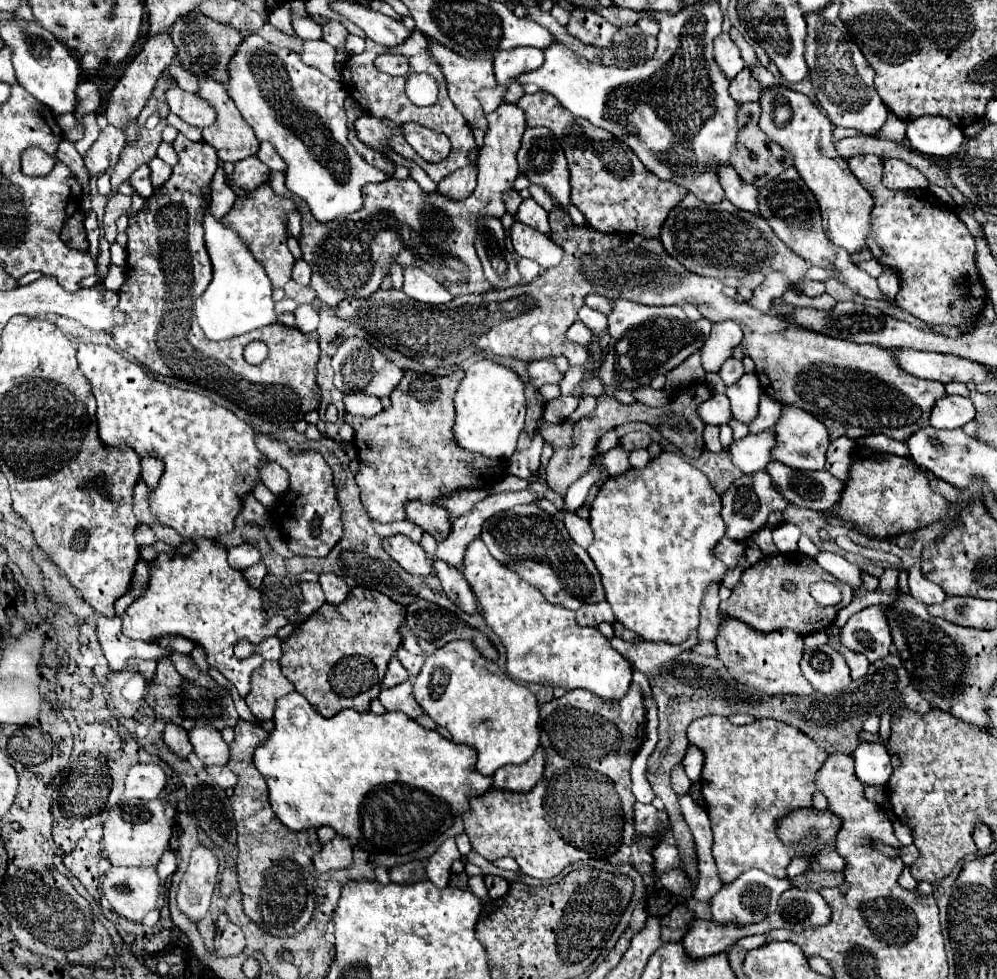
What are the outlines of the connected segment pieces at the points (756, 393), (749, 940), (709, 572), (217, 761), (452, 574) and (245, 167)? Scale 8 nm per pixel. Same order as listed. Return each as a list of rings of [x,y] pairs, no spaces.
[[[744,373],[736,383],[728,385],[726,395],[730,399],[732,417],[744,425],[750,425],[758,415],[760,393],[760,383],[754,373]]]
[[[750,935],[750,937],[742,937],[736,941],[738,947],[744,947],[744,949],[758,949],[766,943],[766,935]]]
[[[670,451],[650,459],[644,469],[628,469],[614,483],[614,487],[602,487],[598,491],[588,519],[594,531],[594,543],[586,551],[602,575],[606,601],[616,619],[646,641],[680,645],[698,627],[698,609],[706,589],[722,581],[728,571],[712,553],[716,543],[726,535],[726,525],[720,517],[720,497],[702,471]]]
[[[210,725],[208,727],[194,727],[188,731],[188,739],[194,747],[196,757],[204,763],[204,767],[226,765],[226,761],[230,757],[230,749],[222,741],[220,731],[216,731]]]
[[[436,561],[434,569],[436,569],[436,577],[440,579],[442,589],[448,595],[448,599],[468,615],[478,613],[478,601],[470,589],[468,581],[464,579],[464,575],[456,567],[450,567],[444,561]]]
[[[248,157],[248,159],[238,161],[234,165],[232,177],[234,177],[236,185],[246,187],[246,189],[254,189],[260,183],[268,181],[268,175],[270,175],[270,169],[264,163],[260,163],[256,157]]]

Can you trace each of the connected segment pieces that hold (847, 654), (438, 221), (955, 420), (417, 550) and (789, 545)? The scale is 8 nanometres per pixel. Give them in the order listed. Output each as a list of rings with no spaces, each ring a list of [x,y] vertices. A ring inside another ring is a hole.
[[[832,625],[832,633],[834,633],[836,639],[830,637],[828,643],[830,643],[838,653],[844,655],[844,659],[846,659],[846,663],[848,663],[848,667],[850,668],[851,678],[858,679],[858,677],[862,677],[862,675],[866,673],[866,669],[868,669],[868,659],[866,659],[864,655],[860,655],[860,653],[854,653],[854,651],[842,647],[842,643],[840,643],[840,639],[838,639],[838,631],[840,631],[840,629]]]
[[[502,103],[496,111],[486,115],[486,121],[488,131],[476,159],[478,185],[472,195],[462,201],[444,201],[444,197],[438,193],[422,191],[412,179],[388,179],[362,189],[364,205],[360,211],[322,225],[316,223],[308,207],[298,197],[286,191],[284,173],[274,171],[270,175],[270,187],[274,193],[290,197],[298,205],[302,215],[302,259],[312,267],[310,287],[316,291],[316,297],[322,303],[336,307],[338,301],[346,297],[370,297],[374,291],[378,291],[392,261],[424,269],[454,297],[466,293],[484,293],[490,289],[474,249],[476,223],[480,217],[500,219],[506,213],[502,195],[512,189],[512,181],[518,175],[516,151],[524,133],[524,111],[520,111],[516,105]]]
[[[946,395],[944,399],[938,399],[934,403],[930,425],[936,429],[956,429],[972,421],[974,415],[976,415],[976,409],[970,399],[958,397],[958,395]]]
[[[406,535],[384,537],[382,547],[400,567],[404,567],[404,571],[412,575],[430,575],[432,559],[424,553],[418,543],[410,541]]]
[[[782,523],[774,529],[774,545],[780,553],[796,551],[796,543],[800,539],[800,529],[792,523]]]

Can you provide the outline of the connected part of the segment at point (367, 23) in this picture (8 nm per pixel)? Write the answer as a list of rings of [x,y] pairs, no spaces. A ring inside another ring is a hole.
[[[334,1],[330,3],[330,9],[338,13],[340,17],[348,19],[350,23],[358,25],[366,33],[366,37],[370,37],[374,43],[384,45],[384,47],[394,47],[410,35],[410,29],[402,27],[402,23],[398,23],[396,19],[386,17],[382,13],[374,13],[360,3]]]

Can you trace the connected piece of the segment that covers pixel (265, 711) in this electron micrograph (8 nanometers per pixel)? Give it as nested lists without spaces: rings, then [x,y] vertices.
[[[264,661],[256,671],[252,671],[252,687],[244,701],[258,721],[268,721],[274,715],[276,699],[290,691],[294,691],[294,687],[280,673],[278,661]]]

